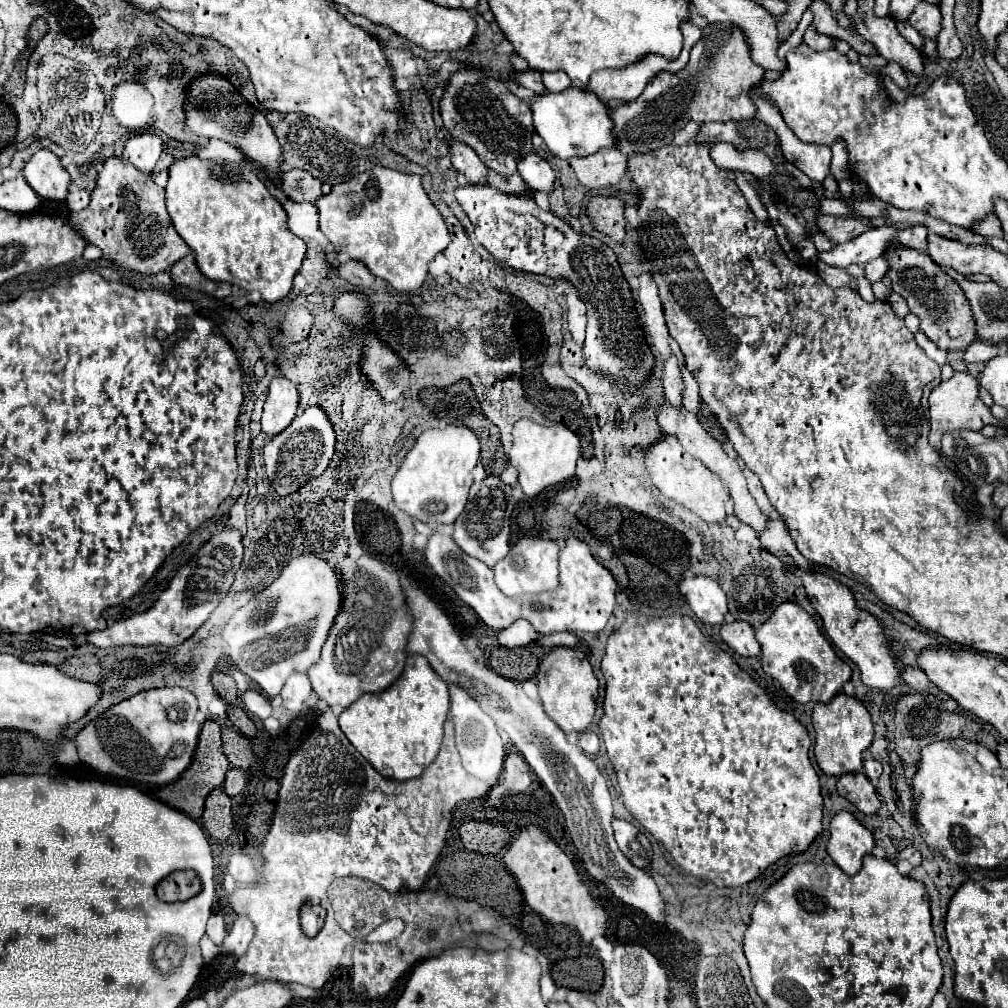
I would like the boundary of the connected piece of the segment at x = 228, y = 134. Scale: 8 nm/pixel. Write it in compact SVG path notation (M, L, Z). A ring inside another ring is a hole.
M203 74L201 78L197 78L191 84L187 98L189 98L189 104L187 104L187 122L185 124L189 126L191 132L235 144L245 152L245 156L259 170L269 168L269 170L277 172L277 168L281 164L281 146L279 146L271 126L267 124L267 118L257 108L251 108L239 96L239 92L233 88L233 84L227 78L221 78L219 74Z

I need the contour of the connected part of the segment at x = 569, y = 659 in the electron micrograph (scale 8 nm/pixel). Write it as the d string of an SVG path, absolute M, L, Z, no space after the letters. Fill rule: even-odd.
M565 646L553 648L543 658L543 662L539 664L539 672L537 672L539 693L536 684L531 680L517 683L521 684L521 688L527 694L527 698L531 698L531 700L539 702L541 706L545 706L547 716L563 732L567 732L567 734L569 732L585 732L591 726L595 710L597 710L597 700L595 698L599 696L599 682L597 682L597 676L593 672L593 666L589 664L589 660L587 660L583 650L565 648Z

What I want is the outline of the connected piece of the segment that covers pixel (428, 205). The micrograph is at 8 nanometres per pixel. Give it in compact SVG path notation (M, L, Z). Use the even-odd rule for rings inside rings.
M375 166L373 170L367 170L347 182L333 186L327 196L321 196L315 202L315 206L319 210L319 230L333 244L335 252L363 262L373 276L387 280L397 292L419 290L427 276L427 264L451 242L441 214L423 190L421 178L417 174L403 174L397 170Z

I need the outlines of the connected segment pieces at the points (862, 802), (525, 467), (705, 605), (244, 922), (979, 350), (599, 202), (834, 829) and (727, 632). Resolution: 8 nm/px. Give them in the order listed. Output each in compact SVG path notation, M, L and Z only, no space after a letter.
M851 772L839 776L837 792L851 804L855 804L863 814L875 814L881 808L877 792L863 772Z
M519 420L513 426L513 446L509 452L509 462L519 472L519 484L523 488L523 492L527 496L537 496L541 492L539 488L541 488L543 480L547 480L547 486L553 486L553 484L559 484L559 482L575 476L575 462L581 456L579 448L581 448L579 438L565 424L541 426L537 422Z
M687 576L679 584L679 592L703 624L723 624L727 614L727 598L715 580L709 576Z
M237 916L221 946L227 948L233 956L243 956L247 952L247 946L251 942L253 934L255 934L253 922L249 922L249 918L245 918L245 916Z
M975 340L967 350L961 350L961 358L965 362L989 362L997 354L999 354L997 346L991 346L979 340Z
M591 196L589 204L587 204L587 216L591 218L595 230L607 234L609 238L613 238L615 242L623 242L625 238L625 202L613 202L613 200L621 200L617 196Z
M837 812L829 824L827 854L847 874L861 870L861 858L875 846L873 834L861 826L853 814Z
M735 620L731 624L723 624L721 638L739 656L759 656L759 652L761 652L761 646L755 640L755 634L753 634L753 628L749 622Z

